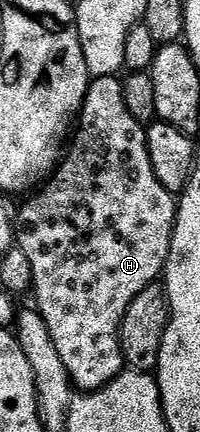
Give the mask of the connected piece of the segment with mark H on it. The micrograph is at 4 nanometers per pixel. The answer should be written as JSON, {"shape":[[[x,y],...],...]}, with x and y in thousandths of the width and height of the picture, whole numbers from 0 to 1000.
{"shape":[[[495,176],[455,183],[450,206],[430,213],[410,238],[410,257],[380,271],[360,322],[290,387],[150,458],[155,463],[95,491],[80,491],[80,569],[120,583],[120,595],[140,597],[155,618],[160,685],[190,692],[180,718],[240,755],[240,773],[280,801],[280,819],[300,819],[300,838],[320,838],[320,856],[340,856],[355,891],[410,907],[475,907],[485,898],[515,898],[525,889],[560,887],[620,856],[610,803],[590,789],[600,745],[620,736],[620,718],[640,718],[640,699],[660,699],[660,690],[680,690],[680,681],[700,681],[720,662],[775,655],[815,637],[880,488],[875,447],[820,440],[820,431],[800,431],[760,394],[715,289],[690,287],[680,273],[660,273],[660,264],[640,264],[640,250],[615,241],[610,185],[590,176]]]}

